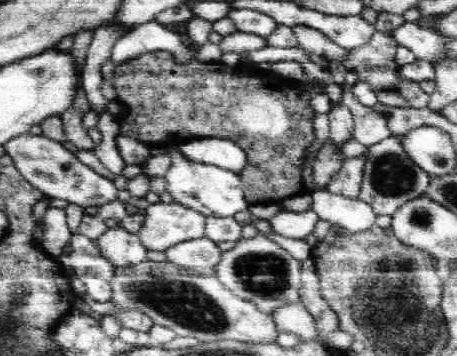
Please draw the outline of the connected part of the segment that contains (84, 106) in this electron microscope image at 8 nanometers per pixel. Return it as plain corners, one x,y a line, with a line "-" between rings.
79,84
71,107
68,107
59,115
67,140
79,150
92,151
96,147
95,143
89,138
88,129
82,122
83,115
89,113
89,111
92,111
89,100
85,96
83,85

